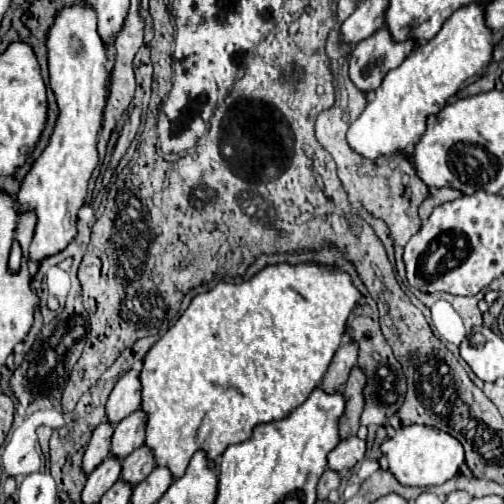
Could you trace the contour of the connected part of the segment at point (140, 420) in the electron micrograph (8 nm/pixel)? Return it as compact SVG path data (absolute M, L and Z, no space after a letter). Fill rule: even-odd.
M140 410L132 412L128 418L118 422L114 426L110 454L124 460L126 456L130 456L130 452L138 450L144 444L144 428L144 414Z

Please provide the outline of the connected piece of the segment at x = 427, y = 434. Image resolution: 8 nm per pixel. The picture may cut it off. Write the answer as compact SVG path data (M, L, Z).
M424 424L402 426L400 430L396 430L394 436L388 436L380 444L380 450L388 458L388 464L390 464L388 470L404 486L428 488L428 486L444 484L446 480L450 480L458 474L458 468L464 462L462 444L454 436L450 436L438 428L424 426Z

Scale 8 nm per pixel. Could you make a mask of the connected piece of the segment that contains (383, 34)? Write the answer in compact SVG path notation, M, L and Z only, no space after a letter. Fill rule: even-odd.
M380 28L370 38L362 40L352 52L350 52L350 80L356 84L358 90L370 92L376 90L384 76L394 70L414 48L414 42L402 42L396 44L386 28Z

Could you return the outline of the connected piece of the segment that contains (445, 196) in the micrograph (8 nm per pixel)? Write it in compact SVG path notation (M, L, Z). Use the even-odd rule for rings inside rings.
M438 188L438 190L432 190L430 192L430 196L422 202L422 206L420 206L420 220L422 220L422 224L428 220L428 216L430 216L430 212L436 208L436 206L440 206L440 204L444 204L444 202L450 202L450 200L456 200L456 198L460 198L462 194L458 192L458 190L454 190L454 188Z

